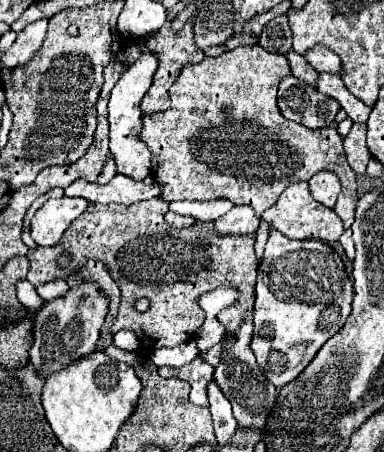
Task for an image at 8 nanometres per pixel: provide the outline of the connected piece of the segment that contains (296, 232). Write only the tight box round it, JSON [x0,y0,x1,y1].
[262,181,344,243]

